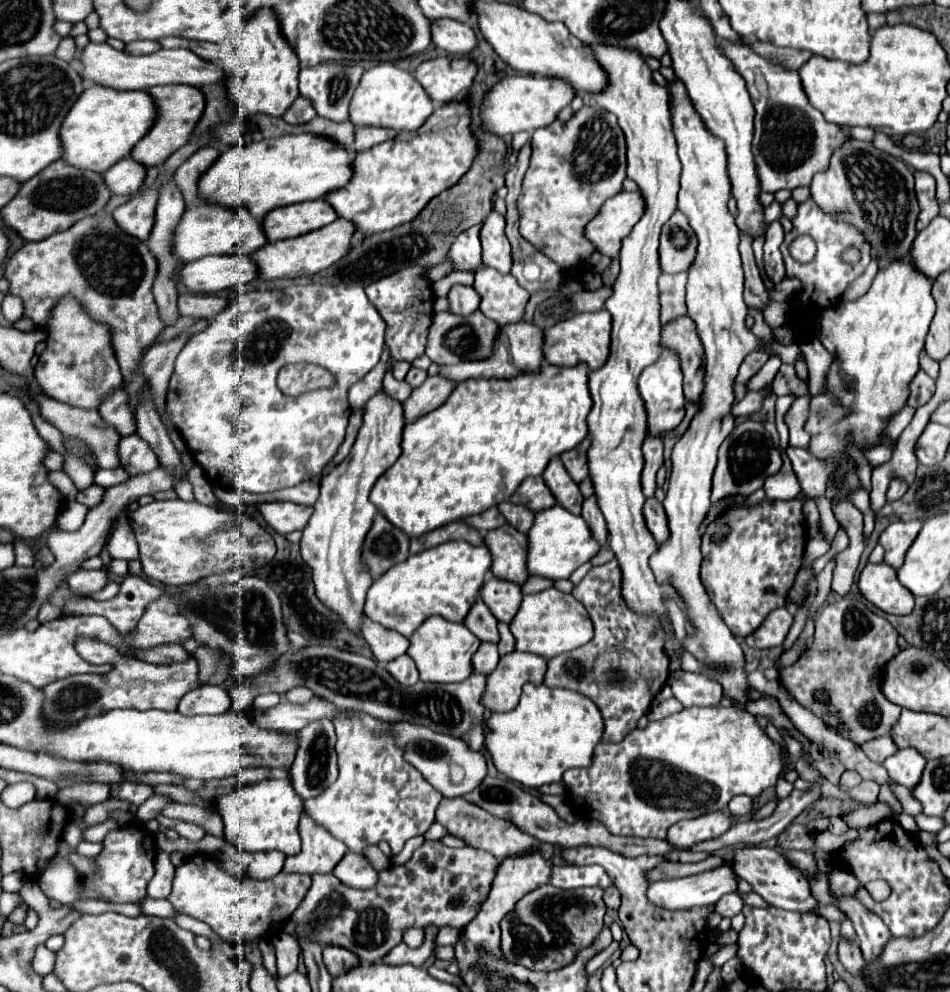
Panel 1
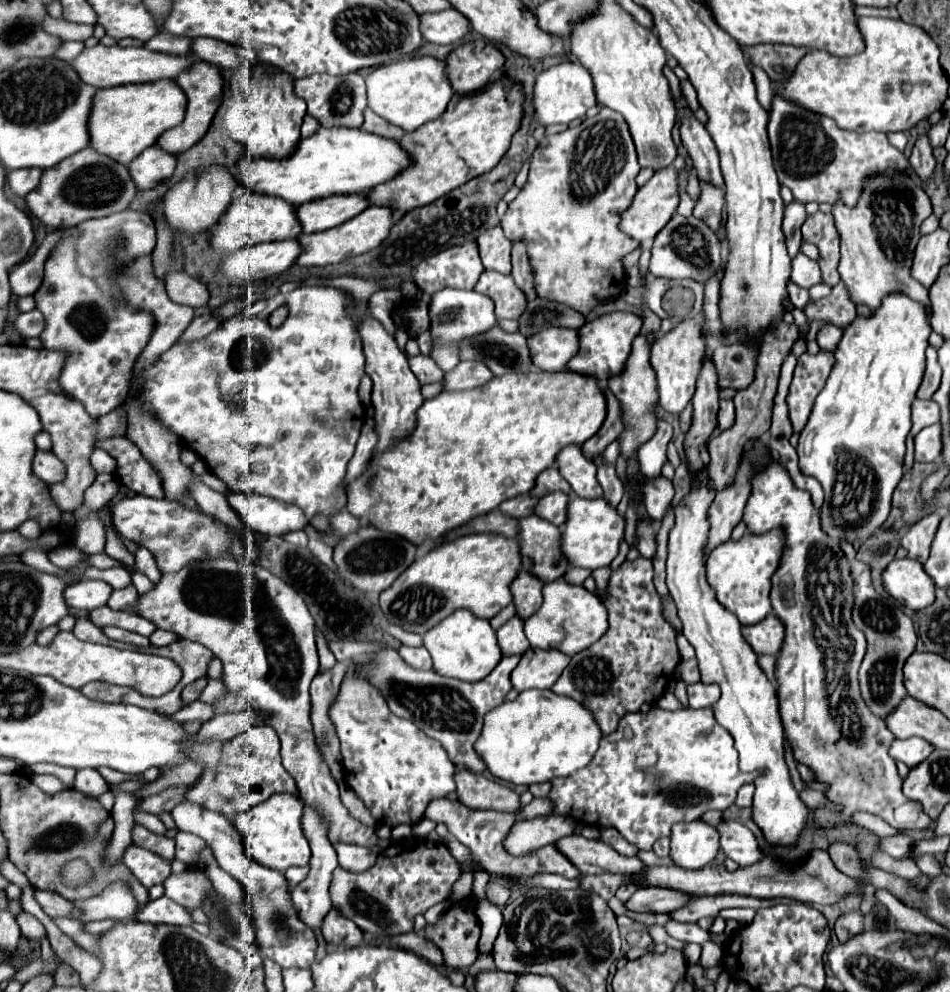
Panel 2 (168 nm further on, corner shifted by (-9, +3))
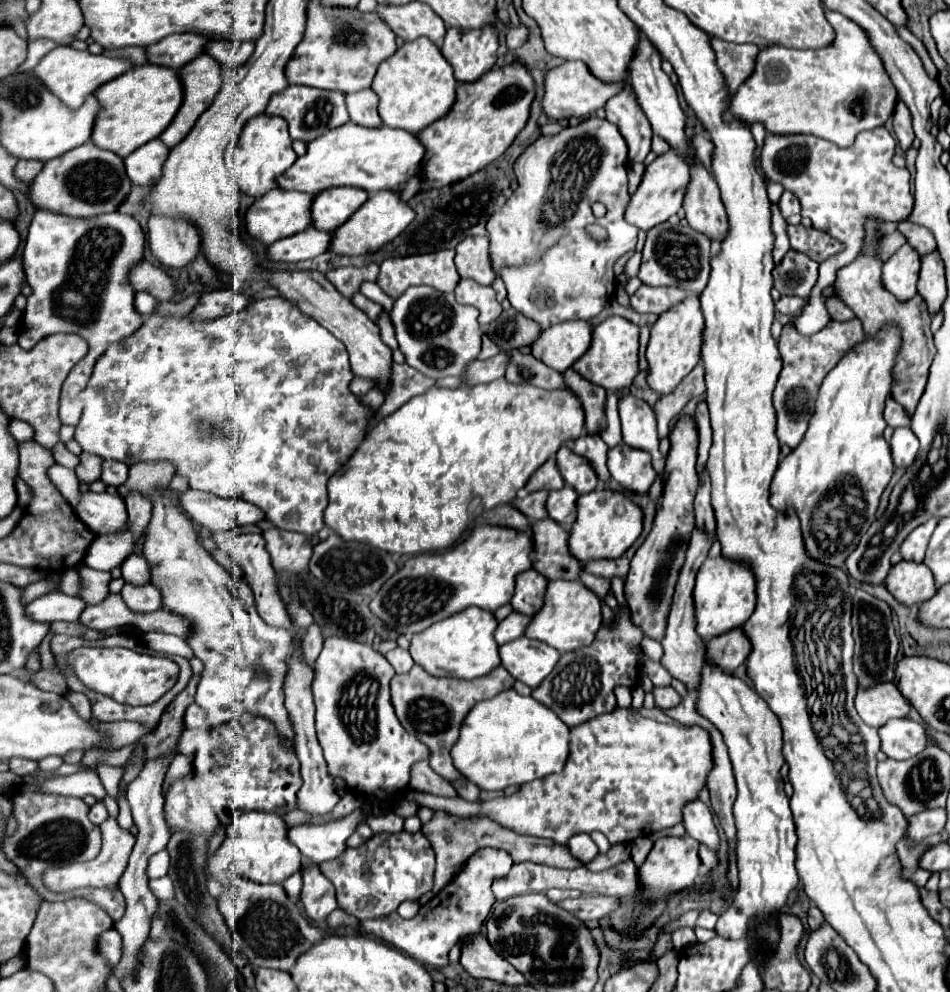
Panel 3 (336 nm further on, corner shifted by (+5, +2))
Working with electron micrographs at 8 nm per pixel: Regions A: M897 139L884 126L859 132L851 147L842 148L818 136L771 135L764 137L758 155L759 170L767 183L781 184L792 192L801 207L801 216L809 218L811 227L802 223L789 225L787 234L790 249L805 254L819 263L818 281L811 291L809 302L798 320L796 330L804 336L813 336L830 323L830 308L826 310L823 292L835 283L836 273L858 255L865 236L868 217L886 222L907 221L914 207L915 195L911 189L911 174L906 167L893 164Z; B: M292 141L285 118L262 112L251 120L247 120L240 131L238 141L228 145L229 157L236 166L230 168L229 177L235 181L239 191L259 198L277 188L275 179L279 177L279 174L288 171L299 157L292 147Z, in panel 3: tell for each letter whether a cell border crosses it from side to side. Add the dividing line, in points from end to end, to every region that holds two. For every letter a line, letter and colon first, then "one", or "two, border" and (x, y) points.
A: two, border (811, 227), (826, 231), (843, 245), (840, 251), (829, 255), (819, 263)
B: one

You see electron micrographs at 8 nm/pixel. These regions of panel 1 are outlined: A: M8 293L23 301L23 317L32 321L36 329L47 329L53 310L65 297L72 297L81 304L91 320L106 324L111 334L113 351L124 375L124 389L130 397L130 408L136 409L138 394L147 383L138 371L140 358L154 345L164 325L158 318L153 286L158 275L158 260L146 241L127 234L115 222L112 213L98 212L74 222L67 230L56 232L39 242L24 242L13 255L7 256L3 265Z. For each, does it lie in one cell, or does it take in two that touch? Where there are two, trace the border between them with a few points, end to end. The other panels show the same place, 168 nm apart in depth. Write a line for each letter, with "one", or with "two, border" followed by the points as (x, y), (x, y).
A: one

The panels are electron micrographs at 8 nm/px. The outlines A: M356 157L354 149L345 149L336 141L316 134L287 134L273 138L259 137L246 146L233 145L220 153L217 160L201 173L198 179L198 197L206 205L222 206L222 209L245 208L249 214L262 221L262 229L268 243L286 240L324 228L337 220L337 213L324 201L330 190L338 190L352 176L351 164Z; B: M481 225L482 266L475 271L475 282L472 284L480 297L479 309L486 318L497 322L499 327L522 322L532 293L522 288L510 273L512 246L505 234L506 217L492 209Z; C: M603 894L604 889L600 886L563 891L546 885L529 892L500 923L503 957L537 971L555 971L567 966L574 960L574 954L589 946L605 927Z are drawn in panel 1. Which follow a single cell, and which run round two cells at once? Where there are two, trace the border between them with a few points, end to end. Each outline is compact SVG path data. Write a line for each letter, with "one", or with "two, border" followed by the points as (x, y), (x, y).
A: two, border (323, 199), (306, 200), (274, 207), (262, 220)
B: two, border (482, 266), (493, 267), (501, 273), (509, 273)
C: one

